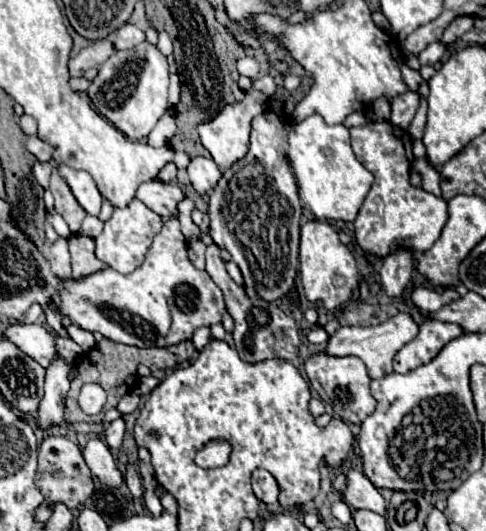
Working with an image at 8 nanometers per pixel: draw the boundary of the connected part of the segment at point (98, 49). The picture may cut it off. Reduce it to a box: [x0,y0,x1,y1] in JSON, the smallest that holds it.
[70,39,114,77]

